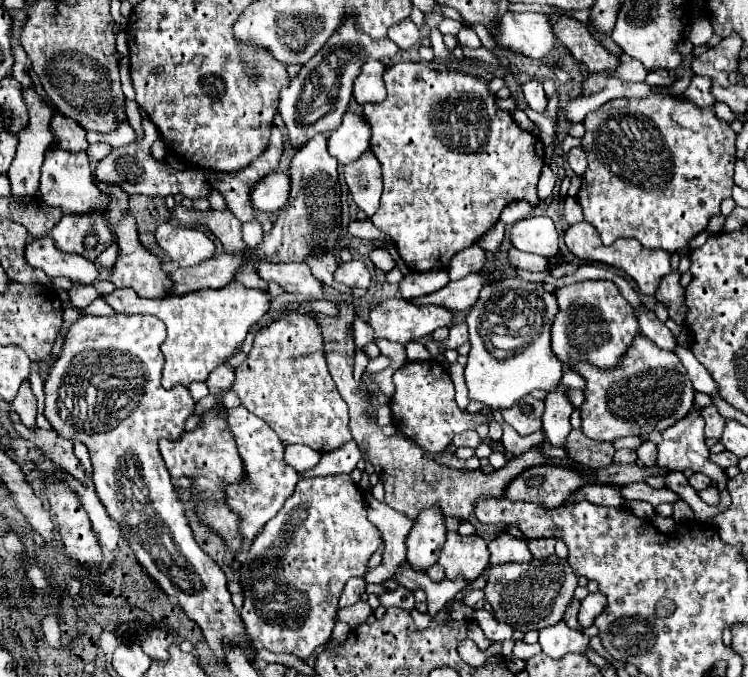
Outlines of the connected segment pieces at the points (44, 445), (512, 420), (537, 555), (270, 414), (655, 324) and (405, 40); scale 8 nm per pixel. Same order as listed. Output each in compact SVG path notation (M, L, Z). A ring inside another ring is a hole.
M14 423L14 429L28 441L32 441L48 459L52 459L56 465L62 465L68 473L78 477L80 481L86 483L86 473L78 459L72 453L72 443L58 437L54 431L44 431L44 429L30 429L24 423Z
M526 395L526 399L520 399L514 407L502 411L504 421L510 423L522 437L542 431L542 415L544 401L534 399L532 395Z
M532 539L528 541L532 557L538 561L546 561L554 553L554 539Z
M304 313L282 315L280 319L270 323L266 329L262 329L254 337L254 345L252 345L252 351L248 353L248 359L240 367L236 367L234 375L236 379L234 379L232 391L240 397L242 407L246 407L256 417L264 419L276 431L276 435L282 439L284 445L304 443L318 453L328 453L352 439L350 427L348 427L348 421L350 421L348 407L344 399L338 395L336 383L332 381L326 367L320 327L308 315Z
M642 307L642 309L636 309L636 317L638 317L638 321L640 321L642 333L644 333L648 339L652 339L660 349L666 349L666 351L674 351L674 349L676 349L676 345L678 345L676 337L672 335L672 331L670 331L664 323L660 323L660 321L656 319L654 311Z
M404 19L404 21L400 21L398 25L392 25L392 27L390 27L388 37L390 37L400 49L408 49L408 47L412 47L414 43L420 41L420 29L418 29L410 19Z

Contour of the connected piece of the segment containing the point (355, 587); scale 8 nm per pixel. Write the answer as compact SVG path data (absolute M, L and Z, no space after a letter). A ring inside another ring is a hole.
M352 577L346 583L346 587L344 587L344 591L342 591L340 599L338 599L338 609L344 609L344 607L350 607L350 605L358 603L360 595L364 591L366 591L366 581L362 577Z

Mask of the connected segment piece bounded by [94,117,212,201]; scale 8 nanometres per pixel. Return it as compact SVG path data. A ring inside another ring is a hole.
M148 117L142 119L142 125L144 125L144 139L140 143L130 143L130 145L112 149L112 153L106 159L96 163L96 169L94 169L96 179L118 183L128 195L132 195L132 193L150 195L150 197L184 195L186 199L192 199L192 201L208 199L208 195L212 193L212 183L204 175L204 171L198 171L198 169L184 169L184 171L180 171L180 169L168 165L166 161L156 161L150 155L150 147L158 139L158 129L150 123Z

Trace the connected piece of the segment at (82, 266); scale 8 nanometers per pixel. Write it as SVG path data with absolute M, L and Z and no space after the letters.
M48 235L26 245L26 261L32 267L42 269L48 277L68 277L72 283L92 285L100 277L90 259L56 249L54 239Z

